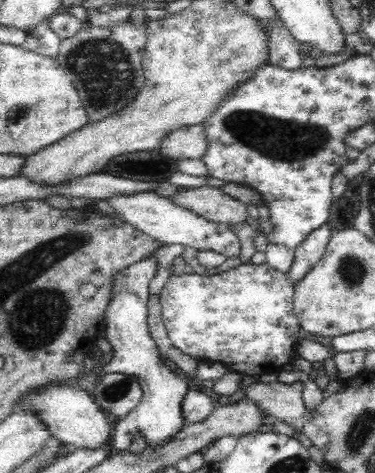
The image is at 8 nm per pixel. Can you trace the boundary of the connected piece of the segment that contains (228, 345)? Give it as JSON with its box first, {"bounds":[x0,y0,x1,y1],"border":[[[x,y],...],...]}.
{"bounds":[160,265,300,377],"border":[[[240,265],[220,275],[196,275],[196,273],[184,273],[184,275],[172,275],[164,283],[160,291],[160,305],[162,305],[162,317],[164,327],[168,329],[168,337],[174,343],[176,349],[190,355],[192,359],[216,359],[232,369],[236,369],[242,375],[248,377],[262,377],[262,375],[280,375],[284,365],[294,363],[298,357],[298,345],[300,345],[300,323],[294,311],[294,295],[296,289],[288,285],[286,273],[264,265]]]}

